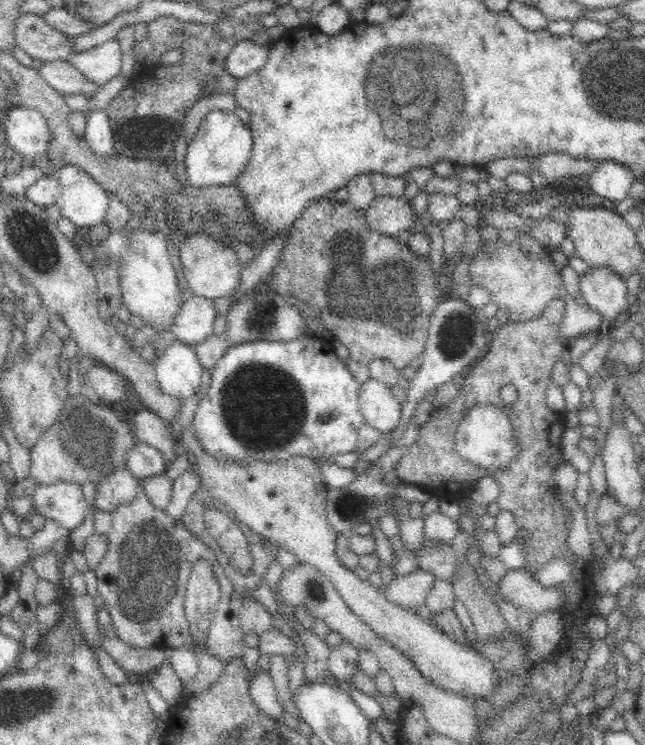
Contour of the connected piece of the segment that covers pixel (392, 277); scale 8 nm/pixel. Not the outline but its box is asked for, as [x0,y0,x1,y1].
[263,198,451,370]

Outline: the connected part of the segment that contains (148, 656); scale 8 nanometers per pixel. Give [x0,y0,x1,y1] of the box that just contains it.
[97,609,167,674]

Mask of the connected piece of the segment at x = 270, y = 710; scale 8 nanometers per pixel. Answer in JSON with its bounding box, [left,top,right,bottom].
[248,672,284,721]

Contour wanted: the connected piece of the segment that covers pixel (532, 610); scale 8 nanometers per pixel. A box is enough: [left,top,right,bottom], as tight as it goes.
[494,568,562,620]

